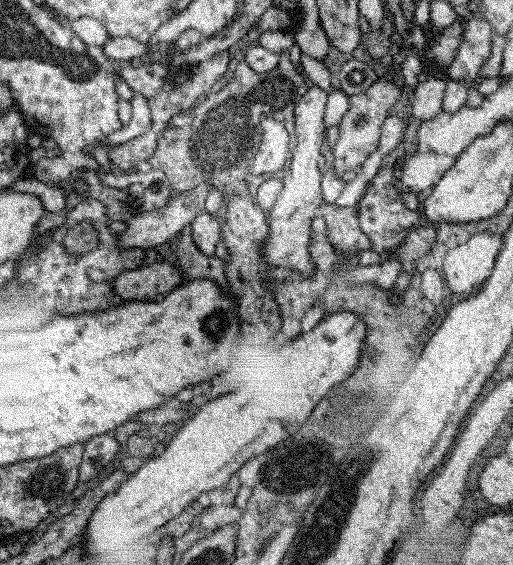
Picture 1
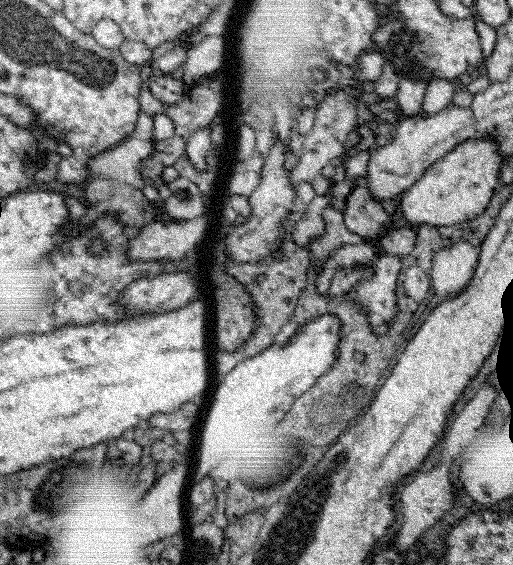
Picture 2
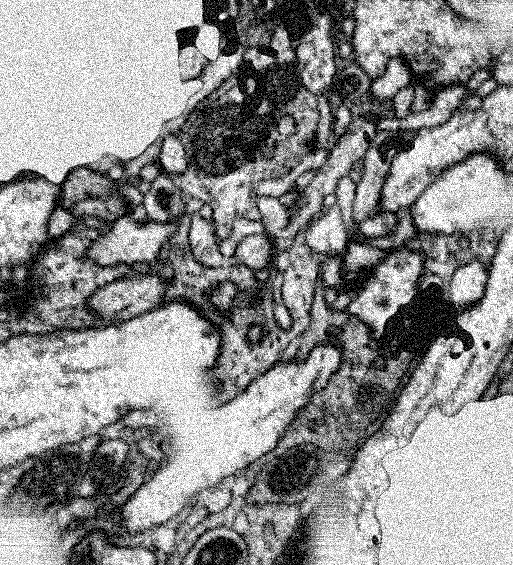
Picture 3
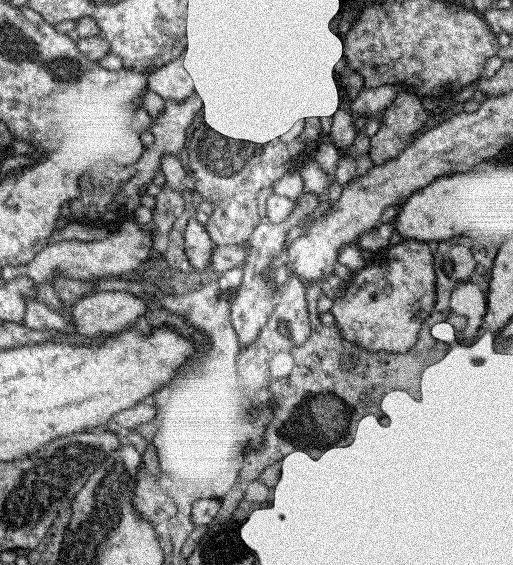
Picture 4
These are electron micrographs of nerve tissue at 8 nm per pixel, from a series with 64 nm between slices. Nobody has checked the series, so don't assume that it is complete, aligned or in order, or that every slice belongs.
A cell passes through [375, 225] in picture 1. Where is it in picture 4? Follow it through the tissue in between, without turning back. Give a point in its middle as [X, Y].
[377, 241]

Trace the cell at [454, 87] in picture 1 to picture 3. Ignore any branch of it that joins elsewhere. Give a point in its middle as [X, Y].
[447, 100]

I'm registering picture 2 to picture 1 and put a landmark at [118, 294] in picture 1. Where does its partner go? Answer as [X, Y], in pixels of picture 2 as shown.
[137, 298]

